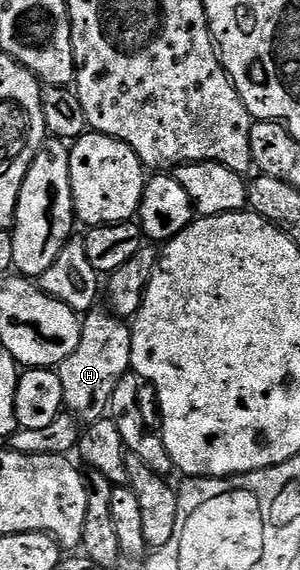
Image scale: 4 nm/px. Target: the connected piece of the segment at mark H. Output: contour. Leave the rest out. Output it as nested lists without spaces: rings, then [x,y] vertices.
[[[94,307],[84,314],[79,335],[79,347],[75,347],[75,351],[71,351],[71,355],[67,355],[67,359],[59,366],[63,395],[65,396],[64,408],[81,423],[98,421],[100,417],[109,413],[109,400],[115,391],[115,383],[122,375],[130,372],[133,364],[131,359],[132,328],[122,318],[115,317],[112,312],[102,309]]]

